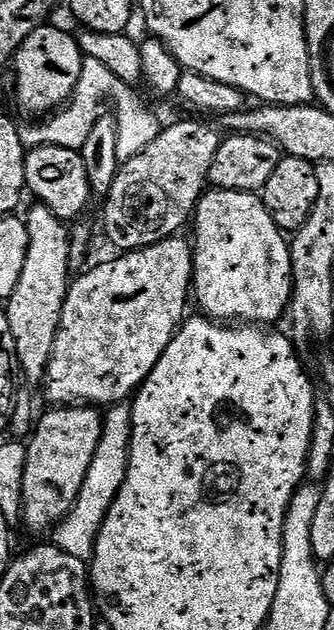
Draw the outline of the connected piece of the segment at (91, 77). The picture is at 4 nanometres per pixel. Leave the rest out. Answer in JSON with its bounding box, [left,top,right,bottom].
[19,57,163,163]

